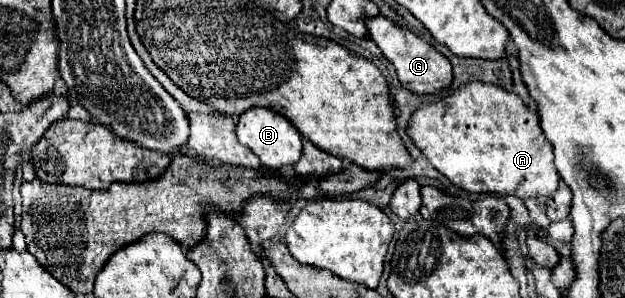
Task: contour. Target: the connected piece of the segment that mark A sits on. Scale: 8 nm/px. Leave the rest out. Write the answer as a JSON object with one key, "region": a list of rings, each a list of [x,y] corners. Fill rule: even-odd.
{"region":[[[473,81],[435,103],[425,103],[413,113],[409,127],[413,143],[427,155],[429,163],[459,189],[469,193],[493,193],[501,197],[515,195],[519,199],[549,197],[557,191],[561,177],[553,165],[553,145],[545,139],[537,113],[531,111],[519,95],[497,85]]]}

